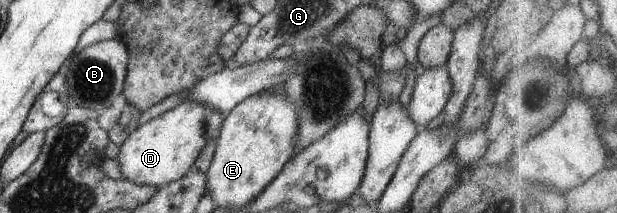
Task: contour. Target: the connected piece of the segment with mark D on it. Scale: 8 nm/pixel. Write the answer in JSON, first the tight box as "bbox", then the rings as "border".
{"bbox":[115,100,222,189],"border":[[[195,100],[181,102],[173,110],[149,120],[125,136],[115,158],[123,177],[139,186],[145,184],[158,189],[176,182],[193,169],[205,144],[218,138],[222,122],[221,112],[207,104]]]}

